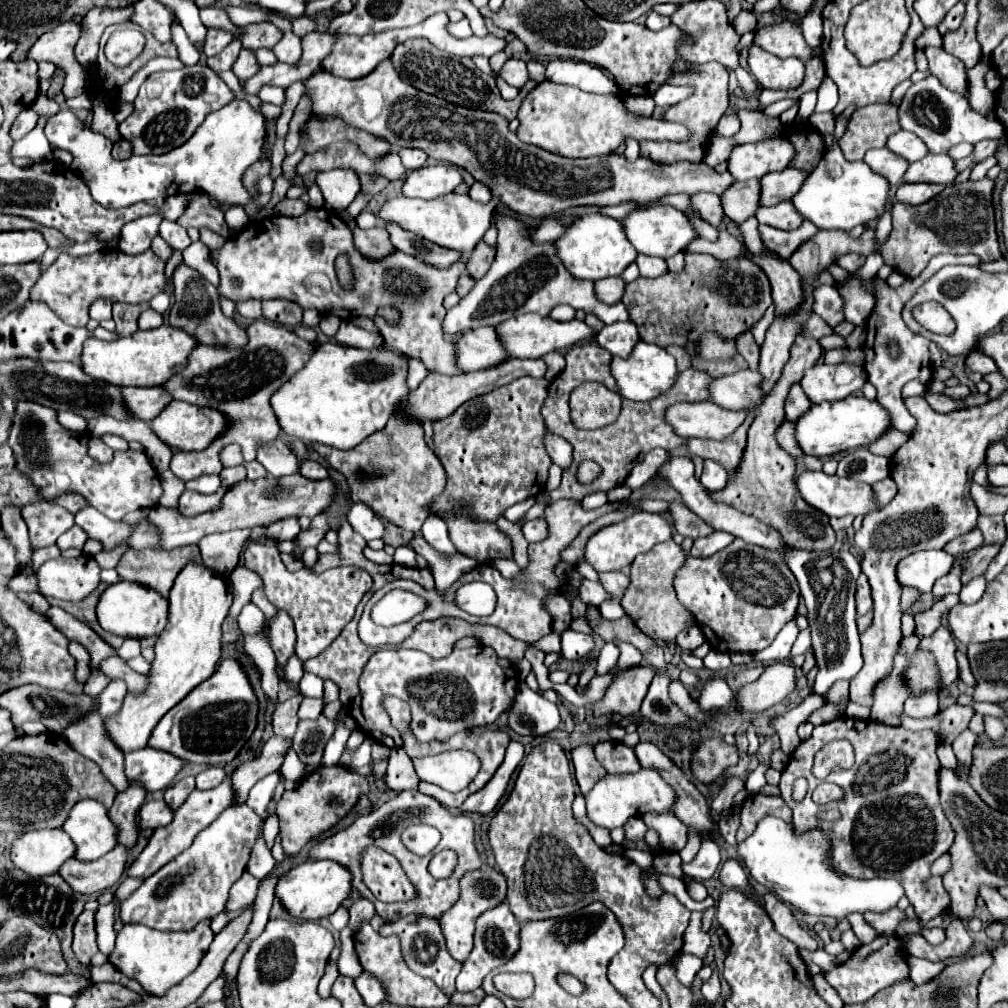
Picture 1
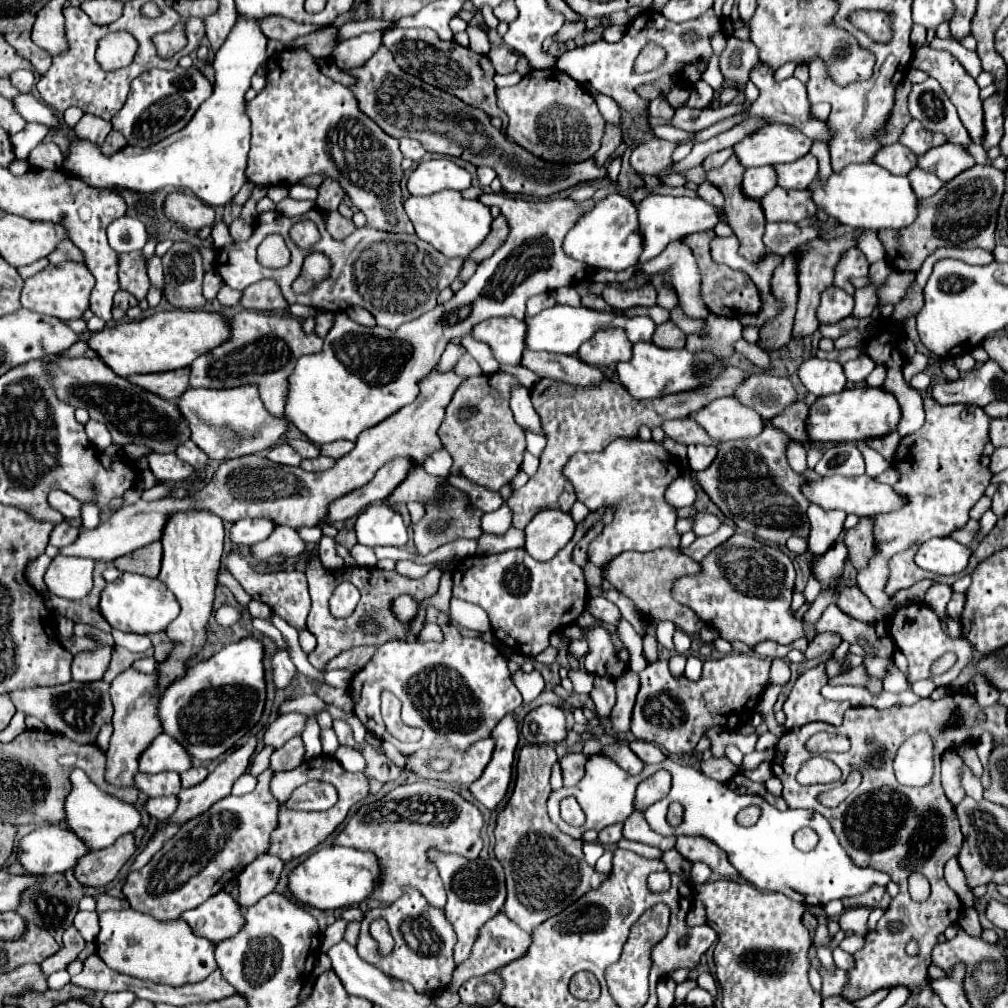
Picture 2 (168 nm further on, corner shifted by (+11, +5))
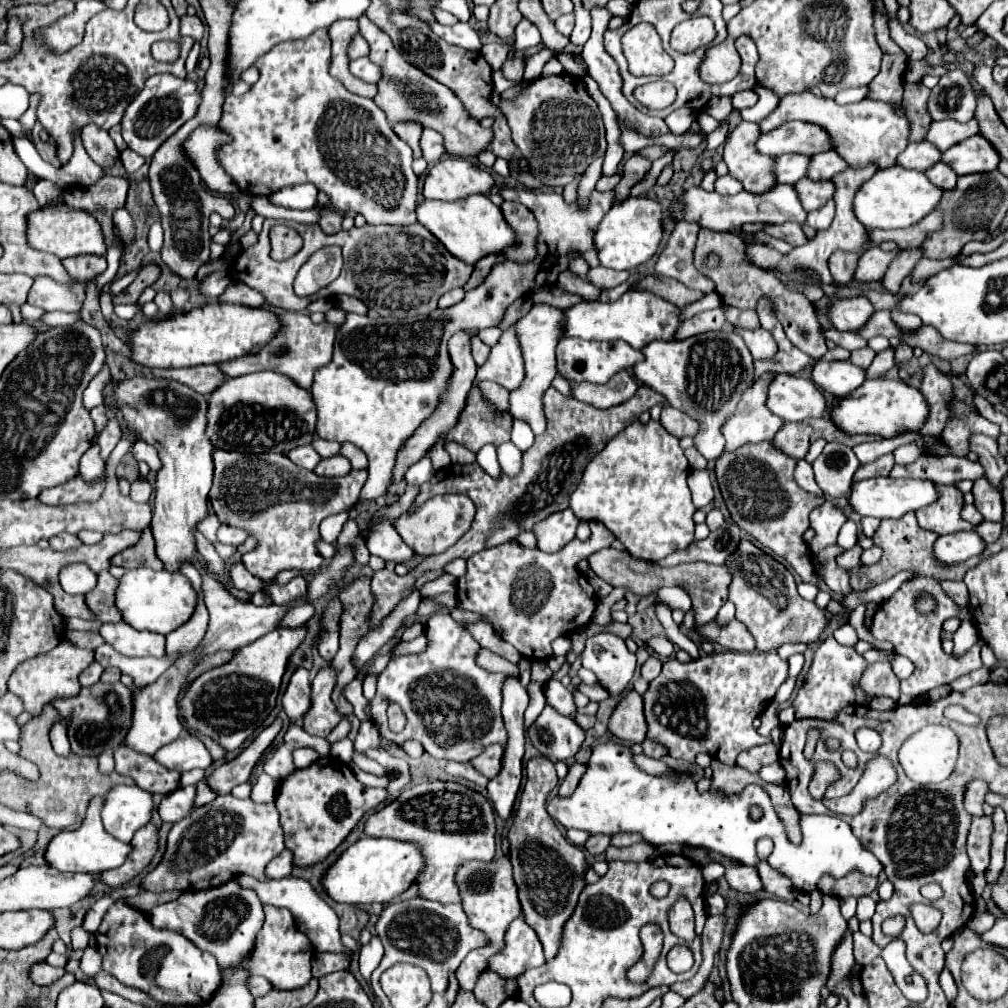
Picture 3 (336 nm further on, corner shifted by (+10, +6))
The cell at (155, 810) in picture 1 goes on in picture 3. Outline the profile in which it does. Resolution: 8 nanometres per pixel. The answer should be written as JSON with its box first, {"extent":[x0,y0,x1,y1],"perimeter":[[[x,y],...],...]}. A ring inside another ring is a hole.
{"extent":[158,787,196,823],"perimeter":[[[178,787],[170,795],[164,795],[158,805],[158,813],[160,813],[162,821],[176,823],[176,821],[188,817],[192,811],[194,793],[196,793],[196,787]]]}

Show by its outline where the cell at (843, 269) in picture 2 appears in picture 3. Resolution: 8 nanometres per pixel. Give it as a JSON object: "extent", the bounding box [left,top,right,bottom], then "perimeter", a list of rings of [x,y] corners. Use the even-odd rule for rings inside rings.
{"extent":[854,247,896,283],"perimeter":[[[872,247],[868,249],[860,261],[858,261],[858,269],[854,273],[854,281],[856,283],[870,283],[870,281],[880,281],[880,277],[884,275],[886,267],[890,265],[890,261],[894,259],[896,253],[886,253],[880,247]]]}

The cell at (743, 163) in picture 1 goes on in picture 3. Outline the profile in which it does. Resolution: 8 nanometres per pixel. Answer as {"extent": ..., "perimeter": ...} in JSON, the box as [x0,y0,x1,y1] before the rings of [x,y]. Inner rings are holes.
{"extent":[756,121,832,157],"perimeter":[[[788,121],[772,129],[770,133],[764,133],[756,143],[756,151],[770,157],[778,157],[784,153],[816,155],[828,149],[832,149],[830,135],[822,127],[802,121]]]}

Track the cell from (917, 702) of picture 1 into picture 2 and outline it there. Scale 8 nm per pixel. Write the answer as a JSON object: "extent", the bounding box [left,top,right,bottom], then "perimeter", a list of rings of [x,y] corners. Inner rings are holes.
{"extent":[883,664,909,692],"perimeter":[[[896,664],[887,668],[885,678],[883,678],[883,690],[889,690],[889,692],[903,692],[907,690],[909,686],[905,684],[905,674],[897,668]]]}

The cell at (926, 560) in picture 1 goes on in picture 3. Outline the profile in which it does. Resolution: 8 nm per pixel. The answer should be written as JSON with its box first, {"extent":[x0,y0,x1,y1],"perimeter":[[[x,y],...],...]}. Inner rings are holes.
{"extent":[934,531,986,565],"perimeter":[[[958,531],[958,533],[950,533],[950,535],[942,535],[936,539],[934,543],[934,559],[944,565],[956,565],[962,563],[978,553],[982,553],[982,549],[986,547],[986,543],[976,535],[976,531]]]}

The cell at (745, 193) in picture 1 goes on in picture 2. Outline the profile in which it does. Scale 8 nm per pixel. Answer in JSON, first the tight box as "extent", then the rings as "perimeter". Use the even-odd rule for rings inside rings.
{"extent":[743,166,777,198],"perimeter":[[[761,166],[761,168],[747,168],[743,188],[747,196],[763,198],[769,190],[777,186],[777,172],[773,166]]]}

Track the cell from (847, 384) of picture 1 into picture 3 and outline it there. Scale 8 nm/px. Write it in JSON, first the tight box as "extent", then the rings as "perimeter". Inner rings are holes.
{"extent":[812,361,866,397],"perimeter":[[[816,361],[812,367],[812,381],[830,395],[844,397],[866,379],[862,367],[852,365],[850,361]]]}

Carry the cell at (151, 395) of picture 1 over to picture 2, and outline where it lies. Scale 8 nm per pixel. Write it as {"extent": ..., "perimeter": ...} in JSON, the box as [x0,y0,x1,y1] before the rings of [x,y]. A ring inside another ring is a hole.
{"extent":[129,368,191,400],"perimeter":[[[179,368],[173,372],[155,372],[155,374],[133,374],[129,380],[149,392],[157,392],[157,396],[165,396],[165,400],[179,400],[179,396],[189,390],[189,372],[191,368]]]}

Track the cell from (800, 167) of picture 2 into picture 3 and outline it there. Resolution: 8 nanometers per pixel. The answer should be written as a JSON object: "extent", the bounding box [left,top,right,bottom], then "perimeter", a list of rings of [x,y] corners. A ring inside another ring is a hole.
{"extent":[806,151,848,181],"perimeter":[[[824,151],[822,155],[810,157],[810,167],[806,171],[806,177],[812,181],[824,181],[836,175],[838,171],[844,171],[848,163],[836,153],[836,151]]]}

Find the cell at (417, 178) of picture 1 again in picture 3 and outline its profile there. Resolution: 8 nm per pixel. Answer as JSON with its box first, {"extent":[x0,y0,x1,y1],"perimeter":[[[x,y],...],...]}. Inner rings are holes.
{"extent":[422,157,494,201],"perimeter":[[[442,157],[426,175],[422,195],[424,199],[456,201],[472,193],[488,193],[494,187],[494,177],[466,161],[464,157]]]}

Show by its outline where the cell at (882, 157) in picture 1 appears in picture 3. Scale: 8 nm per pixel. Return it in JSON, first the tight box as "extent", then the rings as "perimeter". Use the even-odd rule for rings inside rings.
{"extent":[898,141,940,171],"perimeter":[[[920,141],[920,143],[910,143],[906,147],[906,151],[902,151],[902,155],[898,155],[898,165],[906,167],[906,169],[926,171],[934,163],[938,163],[938,159],[940,159],[940,151],[932,143]]]}

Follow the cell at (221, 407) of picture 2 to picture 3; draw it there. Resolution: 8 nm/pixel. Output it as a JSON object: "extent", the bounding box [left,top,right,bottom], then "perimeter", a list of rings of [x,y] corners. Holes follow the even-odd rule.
{"extent":[206,371,316,453],"perimeter":[[[274,371],[250,373],[238,379],[226,379],[222,387],[216,387],[208,397],[208,411],[206,411],[206,437],[212,441],[216,449],[224,451],[242,451],[242,453],[288,453],[300,445],[308,445],[314,437],[316,425],[316,407],[312,401],[310,391],[298,387],[292,379],[278,375]]]}

